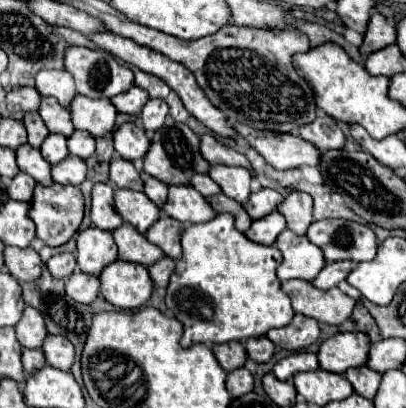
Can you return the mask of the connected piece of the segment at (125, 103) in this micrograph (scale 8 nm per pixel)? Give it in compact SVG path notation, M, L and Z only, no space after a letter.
M133 85L129 91L115 95L113 105L117 107L119 113L127 113L127 115L139 115L143 105L149 101L149 93L145 89L139 89L137 85Z

